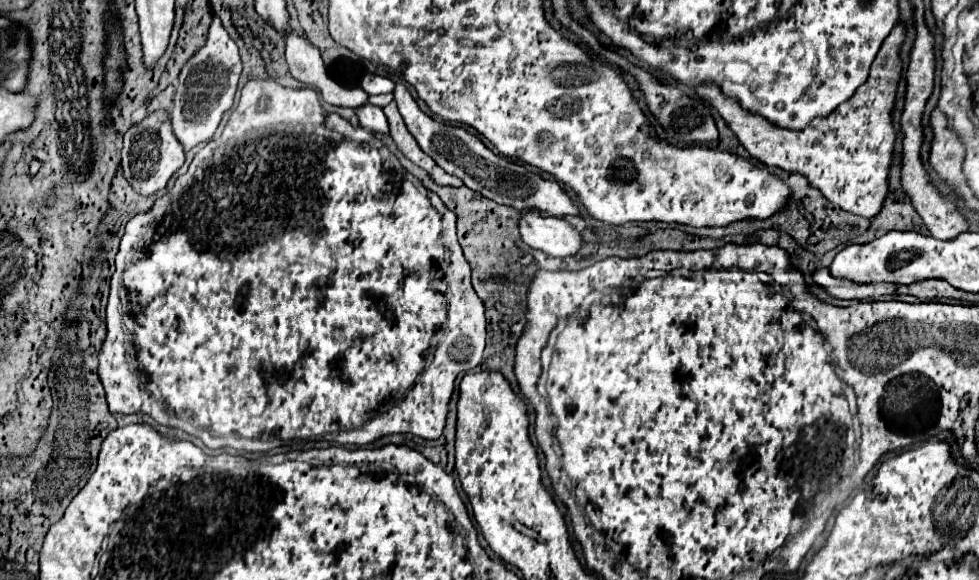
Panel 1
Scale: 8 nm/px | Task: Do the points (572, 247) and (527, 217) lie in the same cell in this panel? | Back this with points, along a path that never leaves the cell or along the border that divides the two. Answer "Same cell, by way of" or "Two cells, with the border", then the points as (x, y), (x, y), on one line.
Same cell, by way of (568, 248)

